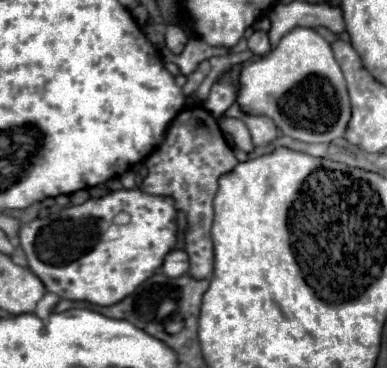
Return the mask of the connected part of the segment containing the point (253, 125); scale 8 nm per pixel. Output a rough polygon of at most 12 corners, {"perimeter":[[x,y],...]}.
{"perimeter":[[237,103],[224,116],[240,117],[256,146],[266,146],[278,136],[268,116],[248,116]]}

